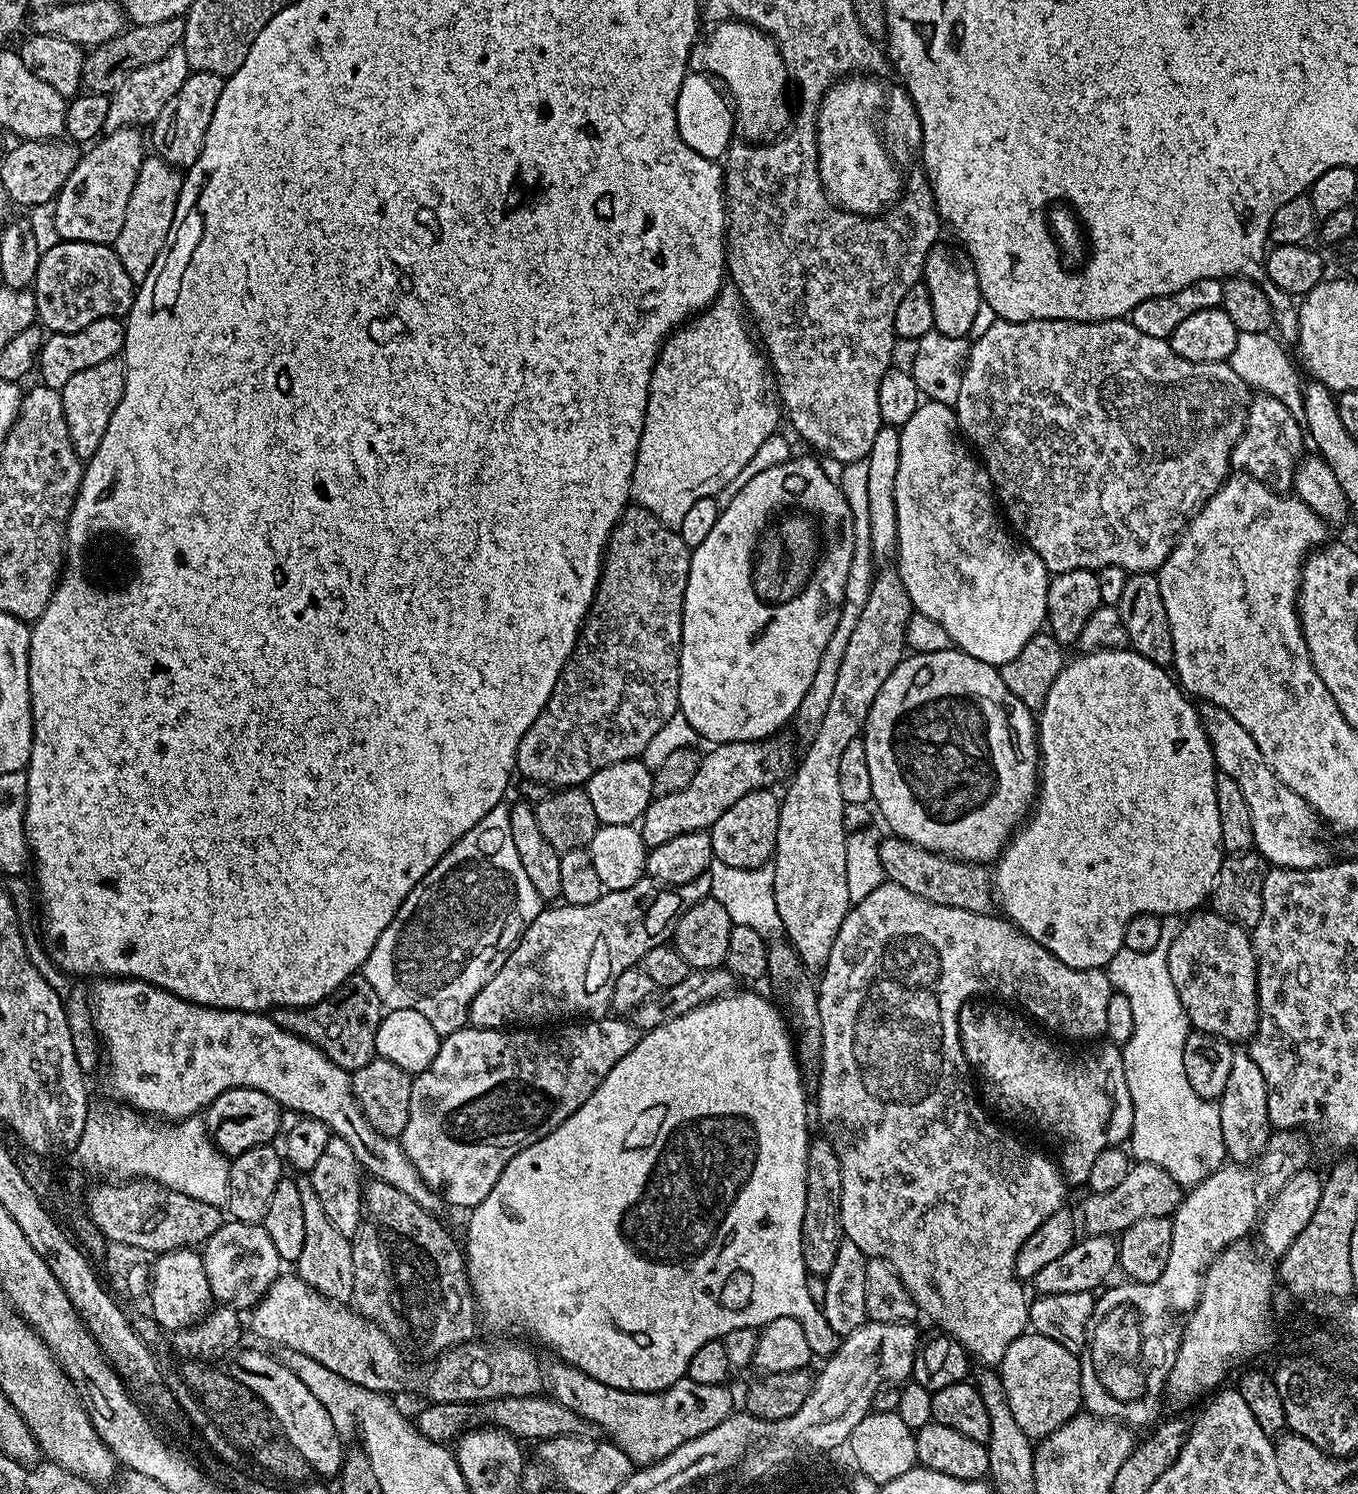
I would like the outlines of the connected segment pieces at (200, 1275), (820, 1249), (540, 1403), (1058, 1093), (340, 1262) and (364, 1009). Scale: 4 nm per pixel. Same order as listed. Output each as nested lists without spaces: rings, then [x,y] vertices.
[[[179,1248],[173,1252],[162,1252],[155,1257],[156,1265],[150,1268],[148,1300],[152,1303],[151,1319],[160,1325],[165,1333],[176,1332],[199,1324],[209,1315],[214,1297],[210,1282],[206,1278],[204,1257],[191,1248]]]
[[[827,1138],[813,1139],[808,1145],[806,1162],[806,1214],[802,1218],[802,1254],[804,1264],[813,1277],[823,1278],[830,1274],[834,1258],[838,1258],[840,1231],[840,1191],[842,1170],[838,1154],[834,1154],[832,1141]]]
[[[548,1394],[507,1396],[501,1400],[485,1400],[477,1404],[428,1402],[425,1405],[425,1408],[420,1412],[420,1417],[415,1417],[414,1427],[421,1436],[437,1442],[455,1441],[461,1434],[481,1422],[487,1422],[489,1425],[501,1428],[504,1432],[509,1432],[520,1442],[525,1442],[524,1440],[534,1440],[534,1442],[554,1440],[558,1436],[587,1437],[590,1432],[587,1420],[583,1420],[574,1410],[566,1410],[566,1406],[562,1406]]]
[[[980,1002],[964,1004],[960,1011],[960,1041],[971,1071],[978,1077],[982,1088],[984,1083],[993,1106],[1001,1108],[1010,1119],[1017,1120],[1020,1124],[1029,1124],[1040,1132],[1061,1136],[1058,1167],[1063,1172],[1065,1181],[1069,1185],[1087,1185],[1094,1158],[1098,1158],[1102,1150],[1123,1145],[1132,1134],[1134,1106],[1130,1102],[1130,1086],[1126,1086],[1123,1051],[1111,1042],[1100,1042],[1104,1044],[1095,1045],[1096,1060],[1087,1060],[1084,1056],[1063,1052],[1055,1044],[1055,1039],[1033,1027],[1019,1011],[1000,1002],[976,1003]]]
[[[300,1174],[295,1177],[298,1195],[302,1197],[302,1214],[306,1225],[306,1239],[302,1245],[302,1254],[294,1262],[295,1275],[302,1278],[312,1289],[328,1300],[348,1302],[354,1290],[354,1254],[349,1237],[334,1230],[334,1222],[326,1218],[326,1210],[312,1185],[312,1177]]]
[[[357,974],[342,982],[342,986],[338,986],[338,990],[322,1002],[311,1004],[309,1008],[274,1008],[270,1015],[275,1024],[282,1026],[282,1030],[309,1040],[322,1050],[322,1054],[326,1054],[326,1058],[330,1058],[330,1062],[351,1074],[366,1066],[366,1062],[377,1059],[375,1038],[385,1013],[378,994],[374,994],[374,986],[366,982],[363,974]]]

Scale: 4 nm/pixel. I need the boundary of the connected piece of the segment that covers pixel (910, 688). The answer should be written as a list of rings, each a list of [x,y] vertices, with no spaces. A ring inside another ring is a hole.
[[[955,647],[942,650],[938,654],[917,652],[901,660],[899,666],[890,674],[890,678],[882,682],[882,690],[878,690],[874,706],[870,706],[862,739],[866,746],[866,763],[870,766],[872,800],[880,807],[880,812],[888,823],[887,831],[931,852],[940,852],[957,860],[967,860],[970,864],[987,865],[1004,851],[1013,832],[1024,823],[1030,809],[1035,805],[1040,782],[1040,741],[1038,720],[1033,709],[1027,708],[1022,702],[1018,702],[1018,698],[1014,698],[1014,694],[1010,694],[1006,682],[1002,682],[997,665],[982,662]]]

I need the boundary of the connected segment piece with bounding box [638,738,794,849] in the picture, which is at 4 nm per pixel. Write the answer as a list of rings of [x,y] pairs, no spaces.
[[[780,739],[715,745],[711,749],[713,752],[701,759],[698,774],[694,774],[694,782],[690,782],[686,790],[649,799],[644,815],[638,821],[644,847],[662,846],[662,842],[670,842],[670,838],[678,838],[678,834],[711,829],[713,822],[722,818],[722,814],[730,810],[738,798],[759,788],[771,789],[776,786],[772,784],[780,779],[783,781],[793,771],[794,756],[792,760],[791,746]]]

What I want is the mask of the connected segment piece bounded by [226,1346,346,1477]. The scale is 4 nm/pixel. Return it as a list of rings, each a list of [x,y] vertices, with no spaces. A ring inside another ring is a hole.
[[[240,1346],[227,1357],[226,1371],[234,1382],[242,1382],[278,1418],[286,1438],[298,1450],[298,1454],[309,1464],[309,1467],[324,1476],[335,1477],[343,1464],[346,1448],[340,1445],[340,1436],[336,1433],[336,1424],[332,1421],[333,1413],[329,1405],[318,1402],[310,1389],[301,1379],[287,1368],[283,1359],[267,1356],[256,1348]]]

